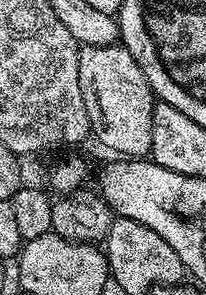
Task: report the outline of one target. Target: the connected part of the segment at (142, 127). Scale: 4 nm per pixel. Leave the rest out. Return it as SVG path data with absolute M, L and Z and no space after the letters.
M119 42L109 46L89 46L84 44L79 50L77 66L79 67L81 94L85 98L85 110L89 114L94 139L99 139L109 151L119 152L115 154L120 157L146 157L153 146L153 110L157 103L157 97L151 91L141 66L137 66L133 54L129 54L129 50Z

